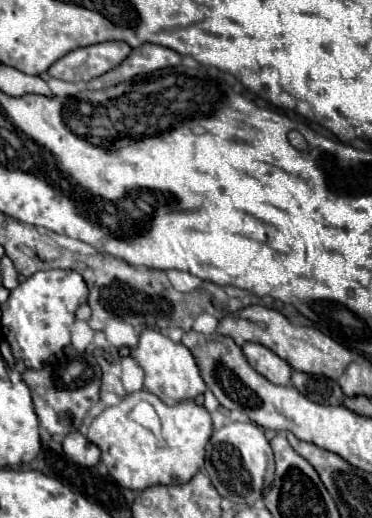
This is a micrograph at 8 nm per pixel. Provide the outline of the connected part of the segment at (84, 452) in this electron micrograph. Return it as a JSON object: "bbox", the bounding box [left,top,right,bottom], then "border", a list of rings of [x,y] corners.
{"bbox":[63,431,101,467],"border":[[[79,431],[75,433],[69,433],[65,439],[63,439],[63,451],[65,455],[77,463],[77,465],[83,465],[83,467],[95,467],[99,465],[101,461],[101,451],[97,445],[93,445],[85,435],[81,435]]]}

